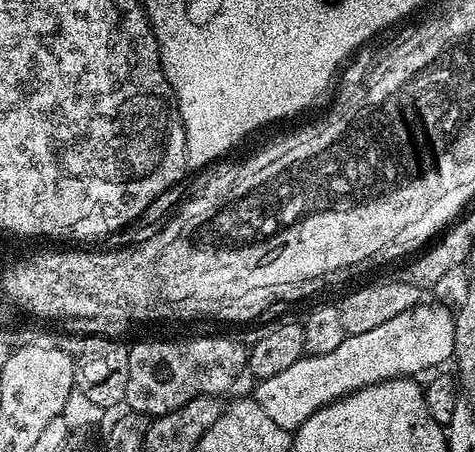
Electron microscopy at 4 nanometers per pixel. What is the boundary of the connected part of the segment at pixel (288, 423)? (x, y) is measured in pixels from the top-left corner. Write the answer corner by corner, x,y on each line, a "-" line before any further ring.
419,302
415,308
396,314
389,322
364,334
347,338
329,354
303,355
283,373
259,381
253,399
267,411
268,418
282,429
292,432
316,410
364,386
381,380
414,378
417,372
438,368
455,359
454,322
456,316
442,304

